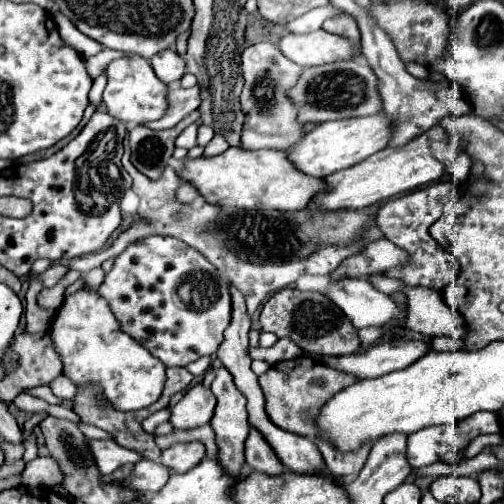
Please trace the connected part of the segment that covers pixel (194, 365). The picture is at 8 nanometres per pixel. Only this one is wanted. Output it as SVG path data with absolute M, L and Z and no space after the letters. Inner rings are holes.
M204 356L187 365L187 370L194 377L201 377L205 374L206 370L211 365L211 358L209 356Z

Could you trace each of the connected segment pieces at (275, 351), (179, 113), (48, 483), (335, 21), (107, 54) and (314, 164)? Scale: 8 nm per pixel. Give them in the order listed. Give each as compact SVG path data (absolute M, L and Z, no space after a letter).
M281 338L271 348L251 348L251 358L253 360L265 360L271 366L277 364L277 362L281 362L281 360L297 358L301 354L303 354L303 350L291 338Z
M199 86L193 88L175 88L169 92L169 110L165 116L157 122L149 122L149 128L173 128L177 122L181 122L187 114L197 110L201 104Z
M49 456L35 458L21 472L21 484L25 484L25 486L53 488L53 486L59 486L61 480L63 480L63 474L61 474L57 462Z
M341 14L341 16L337 16L337 18L331 18L331 20L327 20L327 22L323 24L323 30L347 38L347 40L353 44L353 48L355 48L355 58L361 58L361 50L359 50L359 38L361 38L361 34L359 34L357 22L355 22L351 16Z
M105 49L95 56L91 56L85 59L85 66L88 70L88 74L91 78L98 77L102 71L106 68L108 62L111 62L114 58L121 58L127 56L127 53L115 51L111 49Z
M379 112L375 116L367 118L351 118L351 120L335 120L335 122L323 122L313 126L297 144L293 144L287 150L287 158L297 166L303 174L323 178L327 174L345 170L355 166L357 162L369 158L371 154L385 148L391 134L391 124L385 118L385 112Z

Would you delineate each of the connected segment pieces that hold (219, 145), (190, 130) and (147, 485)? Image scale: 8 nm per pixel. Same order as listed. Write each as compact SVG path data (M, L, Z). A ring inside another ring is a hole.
M215 136L215 138L205 146L203 156L217 156L217 154L225 152L227 148L229 148L229 144L225 142L225 138L223 138L223 136Z
M195 124L187 126L187 128L177 136L175 146L179 146L179 148L187 148L187 150L193 148L193 146L197 146L197 126L195 126Z
M143 460L143 462L135 464L133 476L129 480L129 486L133 490L139 490L139 492L155 494L157 490L161 490L161 486L165 486L165 482L169 480L171 474L173 474L173 470L169 470L161 462Z

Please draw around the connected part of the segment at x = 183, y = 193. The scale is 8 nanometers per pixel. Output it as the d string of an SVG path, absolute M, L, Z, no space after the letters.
M187 182L181 184L179 190L177 190L177 200L179 200L179 202L185 202L185 204L193 202L197 196L199 196L199 192L197 192L191 184L187 184Z

